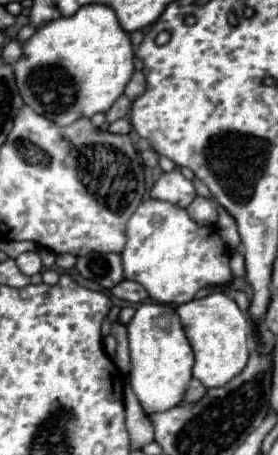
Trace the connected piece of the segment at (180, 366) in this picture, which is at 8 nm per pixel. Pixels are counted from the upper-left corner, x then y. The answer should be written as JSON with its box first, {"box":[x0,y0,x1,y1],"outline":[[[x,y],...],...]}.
{"box":[127,303,193,413],"outline":[[[143,303],[135,311],[127,325],[129,351],[131,351],[131,387],[141,407],[147,413],[159,413],[181,403],[187,383],[191,381],[193,351],[183,333],[183,325],[173,305],[165,303]]]}

